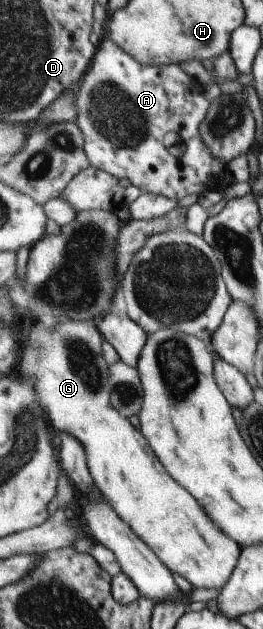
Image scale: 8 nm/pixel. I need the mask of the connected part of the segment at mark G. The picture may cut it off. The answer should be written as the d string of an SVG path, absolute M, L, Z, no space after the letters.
M64 318L51 327L46 327L37 321L28 331L30 335L26 335L28 341L22 353L20 371L24 375L36 377L36 399L50 418L50 425L54 431L72 435L78 439L80 445L84 445L92 477L103 497L117 509L118 515L137 532L138 537L144 539L150 549L158 554L162 563L187 580L193 588L223 588L233 576L244 550L234 539L224 535L208 519L198 501L180 483L174 481L174 477L156 457L157 453L152 451L153 446L145 438L141 428L136 429L130 423L130 419L114 407L110 366L102 355L102 343L105 338L96 322Z

